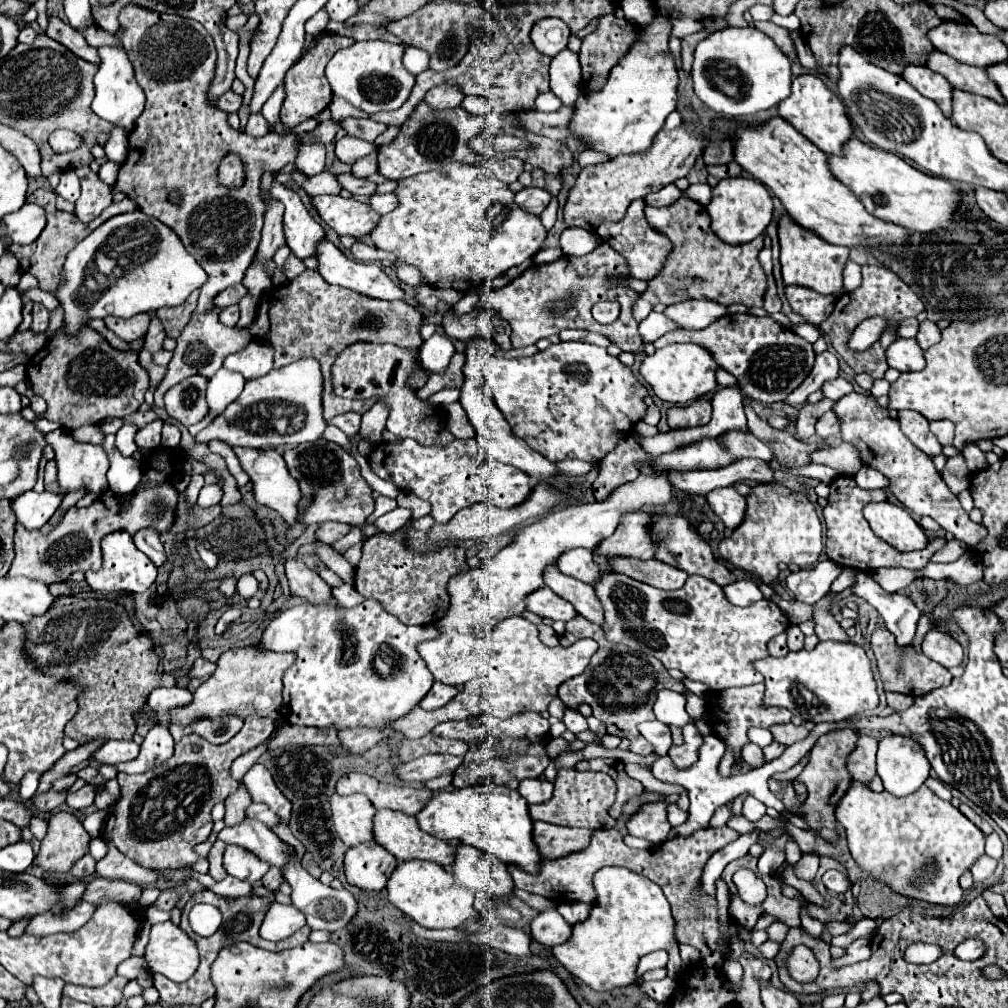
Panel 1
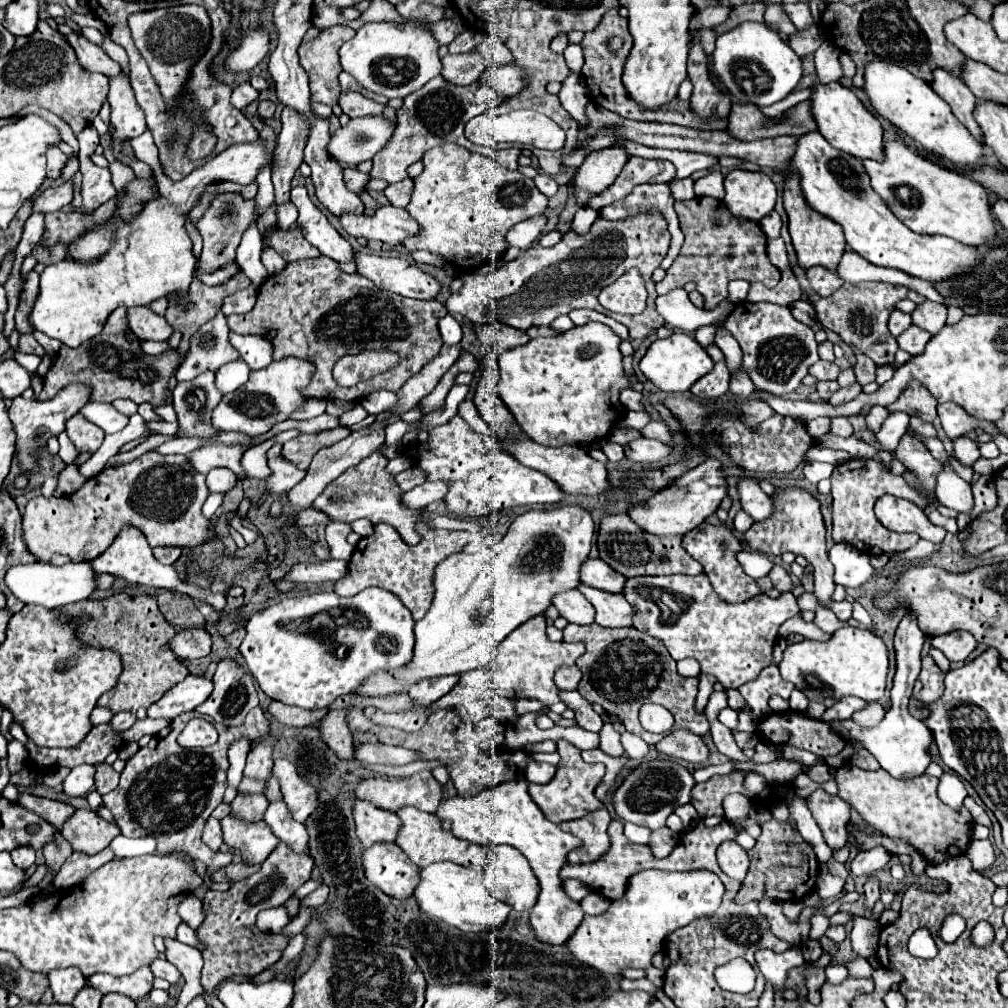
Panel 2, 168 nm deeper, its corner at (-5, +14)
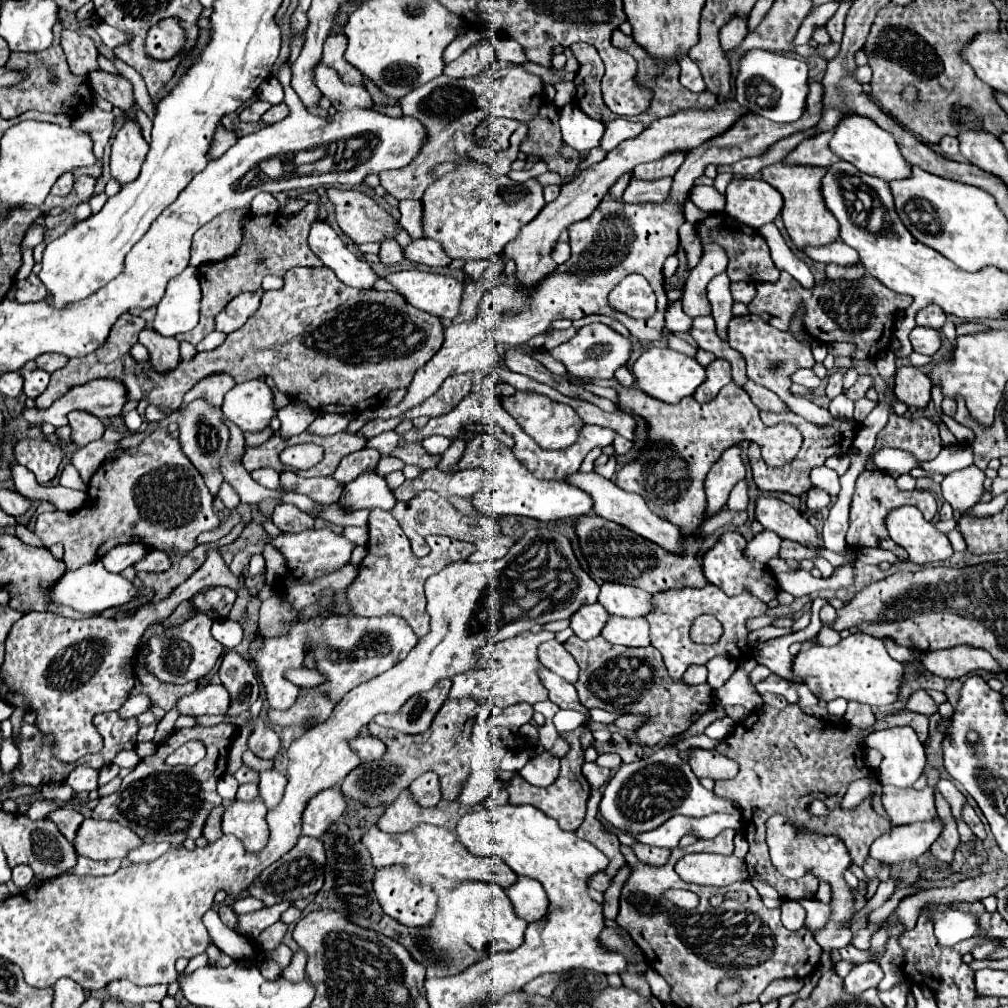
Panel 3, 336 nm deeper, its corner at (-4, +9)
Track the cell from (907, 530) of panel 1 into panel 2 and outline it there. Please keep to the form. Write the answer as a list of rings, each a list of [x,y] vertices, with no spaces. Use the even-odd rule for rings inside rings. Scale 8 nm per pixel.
[[[882,496],[876,502],[876,518],[880,524],[894,532],[914,532],[924,540],[940,544],[946,536],[946,530],[934,526],[924,510],[920,510],[914,502],[894,496]]]

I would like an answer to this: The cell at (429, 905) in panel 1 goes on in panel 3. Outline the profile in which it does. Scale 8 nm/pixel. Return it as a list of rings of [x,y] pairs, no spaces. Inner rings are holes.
[[[461,881],[455,889],[439,895],[435,921],[443,921],[445,925],[457,929],[473,949],[489,953],[517,949],[523,943],[523,931],[527,927],[527,921],[513,913],[513,905],[505,891],[485,881]]]

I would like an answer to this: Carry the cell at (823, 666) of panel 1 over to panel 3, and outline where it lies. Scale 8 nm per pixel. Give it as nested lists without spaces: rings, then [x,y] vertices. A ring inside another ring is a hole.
[[[861,631],[841,639],[835,647],[807,647],[793,657],[793,675],[801,677],[809,691],[819,701],[833,701],[845,697],[871,707],[891,705],[897,697],[903,665],[889,657],[881,639],[865,635]]]

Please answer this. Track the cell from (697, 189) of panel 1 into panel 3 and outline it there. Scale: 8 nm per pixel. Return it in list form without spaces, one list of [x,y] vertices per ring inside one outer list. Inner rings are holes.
[[[693,187],[691,201],[707,213],[721,213],[725,209],[725,195],[715,187]]]

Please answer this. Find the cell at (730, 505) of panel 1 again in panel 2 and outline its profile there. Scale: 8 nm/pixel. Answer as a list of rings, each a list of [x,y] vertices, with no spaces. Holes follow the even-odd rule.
[[[742,478],[738,482],[738,494],[742,502],[742,510],[746,510],[756,522],[762,522],[774,514],[772,496],[764,494],[760,484],[750,478]]]

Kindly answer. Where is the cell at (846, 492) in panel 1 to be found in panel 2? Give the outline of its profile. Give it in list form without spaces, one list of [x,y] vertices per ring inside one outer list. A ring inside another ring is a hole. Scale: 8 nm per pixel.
[[[854,458],[854,460],[848,460],[840,466],[836,466],[830,480],[832,480],[832,498],[834,498],[834,504],[832,504],[834,542],[852,544],[860,552],[876,556],[882,552],[894,554],[894,552],[908,550],[910,546],[914,546],[920,540],[914,533],[896,533],[886,530],[874,516],[874,502],[884,494],[910,500],[921,509],[927,507],[930,499],[925,498],[917,488],[910,486],[902,476],[888,472],[886,468],[882,468],[882,464],[878,464],[874,460]]]

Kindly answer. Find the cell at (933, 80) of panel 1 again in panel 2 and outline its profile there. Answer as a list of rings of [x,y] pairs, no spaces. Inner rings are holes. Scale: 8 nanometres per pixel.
[[[934,70],[932,88],[934,88],[934,92],[938,92],[938,96],[946,104],[950,104],[952,114],[970,130],[970,134],[980,144],[984,144],[982,130],[980,130],[978,122],[974,120],[974,108],[976,108],[978,100],[970,92],[970,88],[962,80],[954,80],[954,76],[950,76],[950,72],[946,72],[946,70]]]

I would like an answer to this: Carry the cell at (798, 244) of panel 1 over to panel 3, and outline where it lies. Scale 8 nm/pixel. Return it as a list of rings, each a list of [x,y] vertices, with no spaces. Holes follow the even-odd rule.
[[[773,163],[765,167],[761,173],[763,173],[763,179],[769,185],[773,185],[785,199],[785,205],[781,211],[783,223],[791,241],[795,243],[799,251],[803,251],[807,245],[819,247],[819,245],[829,245],[837,241],[839,223],[825,209],[825,203],[821,197],[821,179],[825,175],[823,167],[795,167],[795,165],[785,165],[785,163]]]

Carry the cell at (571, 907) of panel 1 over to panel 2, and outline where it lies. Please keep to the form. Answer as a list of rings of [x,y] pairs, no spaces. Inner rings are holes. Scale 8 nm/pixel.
[[[590,892],[580,904],[582,904],[582,908],[584,908],[586,914],[590,914],[590,916],[598,916],[598,914],[604,914],[604,912],[608,910],[610,900],[604,898],[604,896],[598,894],[598,892]]]

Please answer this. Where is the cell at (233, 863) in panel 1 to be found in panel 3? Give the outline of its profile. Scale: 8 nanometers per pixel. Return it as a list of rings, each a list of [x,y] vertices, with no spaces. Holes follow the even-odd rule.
[[[261,797],[249,803],[233,801],[233,805],[223,813],[223,833],[241,839],[249,853],[259,853],[259,849],[265,847],[269,839],[265,813],[267,807],[263,805]]]

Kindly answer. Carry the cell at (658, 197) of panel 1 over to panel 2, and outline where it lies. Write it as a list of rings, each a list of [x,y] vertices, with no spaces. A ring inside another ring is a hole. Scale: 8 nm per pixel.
[[[684,178],[684,180],[672,180],[670,182],[670,188],[672,188],[672,196],[676,200],[692,200],[696,194],[694,194],[694,188],[692,188],[694,180],[692,178]]]

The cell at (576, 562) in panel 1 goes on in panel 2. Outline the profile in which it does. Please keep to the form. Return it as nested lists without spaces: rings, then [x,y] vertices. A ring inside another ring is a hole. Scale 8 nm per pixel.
[[[590,558],[586,560],[586,564],[582,566],[582,582],[586,586],[610,592],[610,594],[624,594],[624,584],[626,578],[618,572],[614,572],[608,564],[604,564],[600,558]]]

